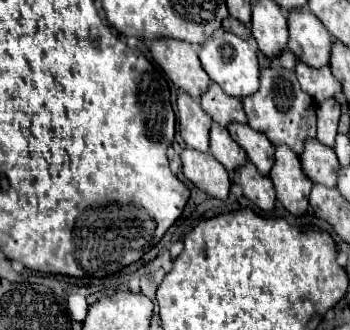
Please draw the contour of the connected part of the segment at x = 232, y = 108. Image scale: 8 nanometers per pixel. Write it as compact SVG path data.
M211 83L209 91L201 97L199 103L211 115L211 119L221 127L227 127L229 123L247 123L241 99L225 95L215 83Z

